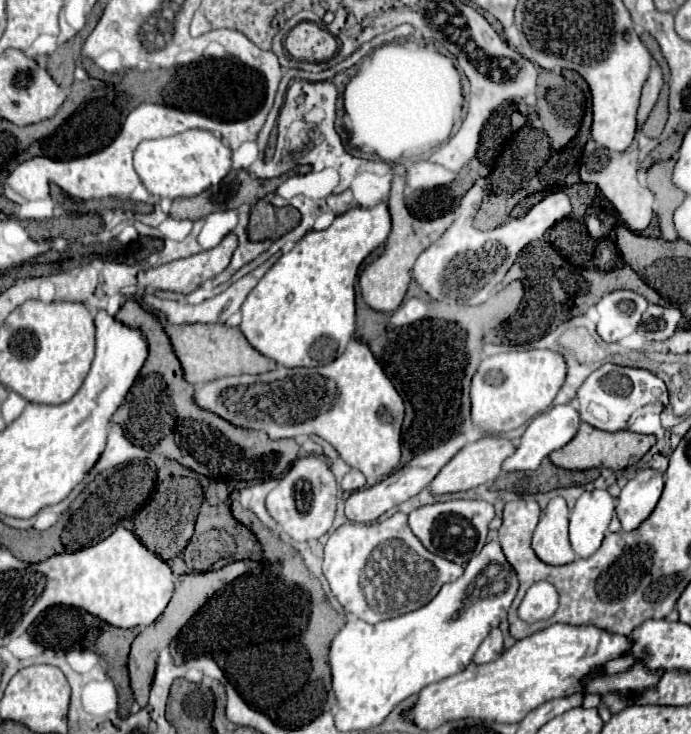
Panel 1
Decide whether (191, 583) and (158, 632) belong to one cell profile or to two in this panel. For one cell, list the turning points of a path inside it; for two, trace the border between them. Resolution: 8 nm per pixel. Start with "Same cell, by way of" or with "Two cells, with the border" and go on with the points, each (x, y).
Same cell, by way of (182, 608)

